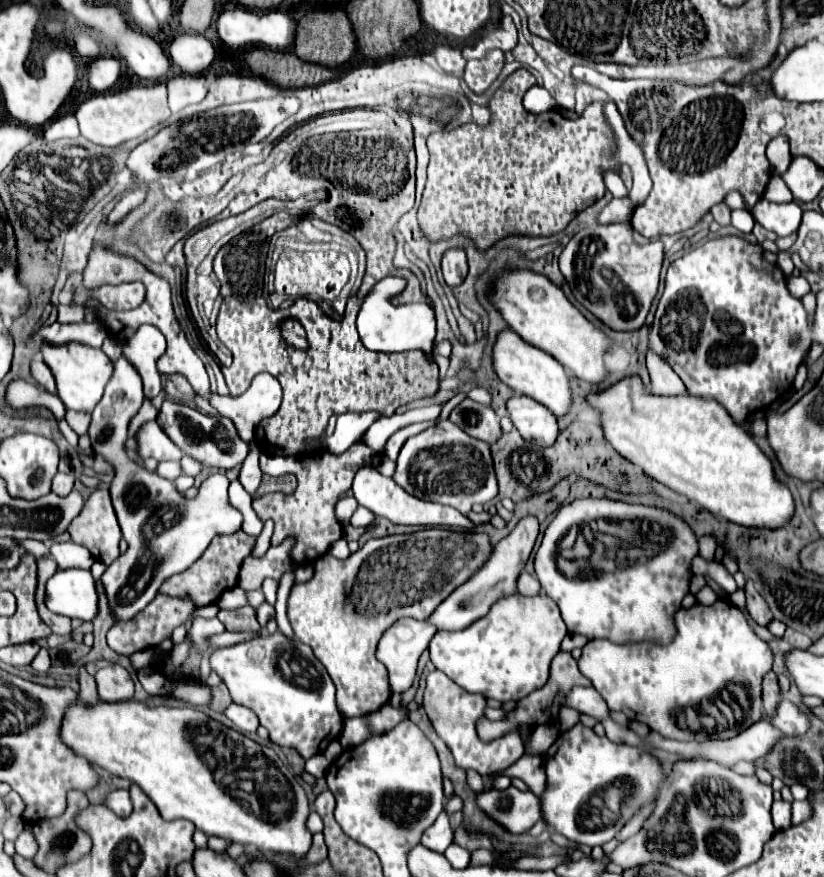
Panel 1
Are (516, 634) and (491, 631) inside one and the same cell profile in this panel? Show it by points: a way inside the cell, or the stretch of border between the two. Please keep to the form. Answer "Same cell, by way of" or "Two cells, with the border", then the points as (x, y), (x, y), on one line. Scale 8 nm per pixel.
Same cell, by way of (503, 645)

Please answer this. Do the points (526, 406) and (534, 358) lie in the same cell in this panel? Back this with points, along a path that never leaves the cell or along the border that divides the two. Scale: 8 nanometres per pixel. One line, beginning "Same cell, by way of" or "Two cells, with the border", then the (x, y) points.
Two cells, with the border (516, 393), (532, 397), (538, 403), (549, 407), (550, 411), (557, 418)

